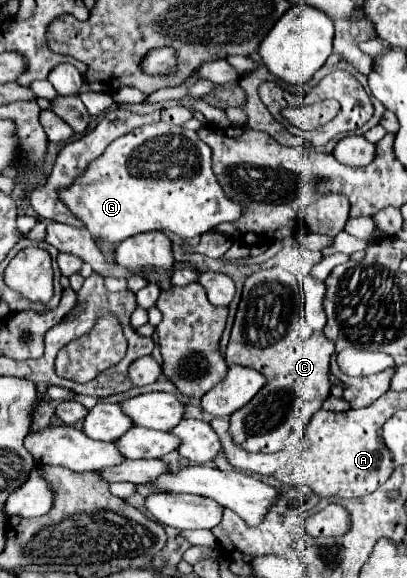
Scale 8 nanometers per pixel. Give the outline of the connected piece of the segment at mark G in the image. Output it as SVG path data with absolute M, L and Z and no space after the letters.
M156 122L114 140L108 150L86 168L72 188L60 190L60 200L88 226L90 234L100 242L118 244L142 232L170 232L184 240L202 236L222 222L232 222L242 216L242 206L230 200L212 172L212 152L194 130L184 130L168 122Z

